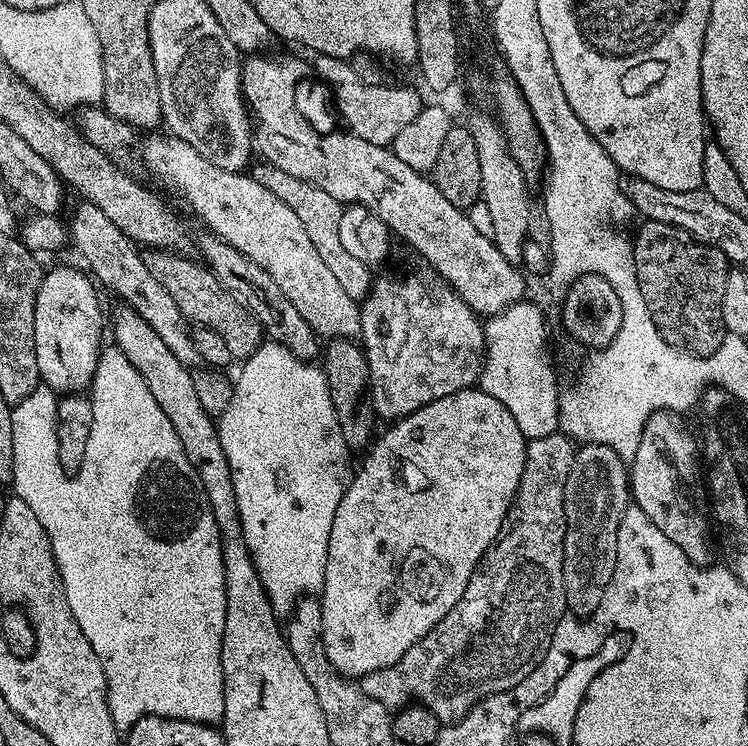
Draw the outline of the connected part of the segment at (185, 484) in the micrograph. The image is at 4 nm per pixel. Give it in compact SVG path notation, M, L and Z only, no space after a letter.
M115 346L108 347L101 351L96 377L92 379L90 385L90 399L94 406L94 426L90 426L90 442L86 442L86 458L82 458L79 468L64 488L56 488L55 498L36 501L32 486L21 490L18 495L28 502L34 514L38 514L38 522L42 522L50 538L50 546L56 559L66 602L70 606L70 614L74 614L74 622L78 622L82 634L86 634L86 642L94 646L94 654L98 654L98 662L102 662L102 670L106 674L110 714L117 729L127 730L144 716L165 716L175 720L216 726L224 719L224 675L220 655L222 634L226 626L226 582L222 566L220 531L216 520L208 520L212 511L200 475L196 473L190 458L186 458L182 450L182 442L178 442L178 434L170 418L162 414L162 406L154 402L154 394L146 386L142 374L134 370L126 354L122 354L122 350Z

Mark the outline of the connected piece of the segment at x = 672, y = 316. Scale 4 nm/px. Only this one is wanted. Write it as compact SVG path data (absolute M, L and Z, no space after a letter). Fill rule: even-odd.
M644 220L636 236L631 237L632 257L638 274L638 282L642 290L642 298L646 298L646 310L650 310L650 318L654 318L654 326L658 326L658 334L683 352L695 356L709 356L722 346L725 338L722 322L722 294L726 290L726 278L730 271L730 262L713 244L704 244L673 224Z

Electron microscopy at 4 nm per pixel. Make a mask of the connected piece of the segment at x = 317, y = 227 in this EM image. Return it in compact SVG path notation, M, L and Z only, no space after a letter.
M260 162L260 165L254 168L251 169L250 175L258 182L262 182L262 186L266 186L266 190L272 191L277 198L282 198L282 202L286 202L286 206L290 206L294 214L298 214L306 234L310 234L310 242L314 242L314 250L318 250L322 262L326 262L326 267L334 273L334 278L341 284L342 290L346 290L346 294L350 294L352 300L363 301L374 283L373 269L367 264L358 262L354 254L349 254L342 247L342 242L338 238L338 220L344 213L342 205L334 198L330 198L326 190L318 190L318 186L302 182L302 178L294 178L294 174L286 174L273 164Z

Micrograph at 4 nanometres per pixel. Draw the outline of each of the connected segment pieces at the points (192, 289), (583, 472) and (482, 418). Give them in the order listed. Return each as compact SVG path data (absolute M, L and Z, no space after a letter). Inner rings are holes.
M148 250L143 253L146 270L166 286L166 294L178 302L178 310L185 321L193 325L214 330L225 340L230 354L237 361L243 362L260 349L265 339L264 329L256 321L256 316L249 308L244 308L218 282L218 278L199 259L188 260L187 255Z
M581 443L576 448L570 478L566 478L566 538L562 558L562 582L566 608L579 618L591 618L606 594L610 583L616 551L618 526L622 514L630 506L629 465L610 446Z
M479 386L446 394L446 398L438 398L385 428L388 429L384 433L381 431L375 443L367 449L368 457L365 458L364 465L360 469L358 467L355 469L352 481L348 483L348 489L342 494L342 502L338 502L334 526L330 526L324 591L319 601L321 634L324 636L326 655L335 670L351 678L359 678L374 670L394 666L394 662L398 662L398 658L402 658L402 654L406 654L406 650L410 650L414 642L421 640L435 624L446 618L446 614L450 614L450 610L454 610L474 570L496 539L496 535L502 530L502 522L506 518L512 499L516 497L528 449L522 430L518 430L510 410L506 410L506 406L498 402L498 398L490 398L490 394L483 392Z

